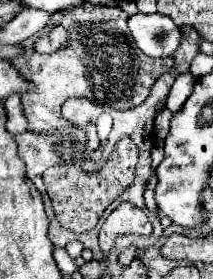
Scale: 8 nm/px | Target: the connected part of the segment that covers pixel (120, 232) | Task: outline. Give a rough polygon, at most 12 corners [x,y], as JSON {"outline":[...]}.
{"outline":[[121,202],[99,232],[101,252],[107,256],[117,236],[149,236],[145,212]]}

